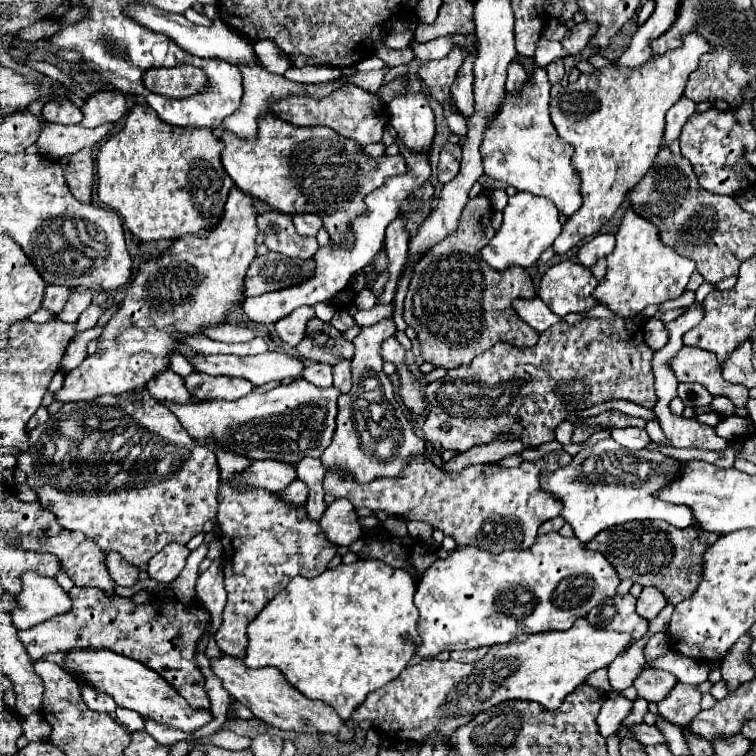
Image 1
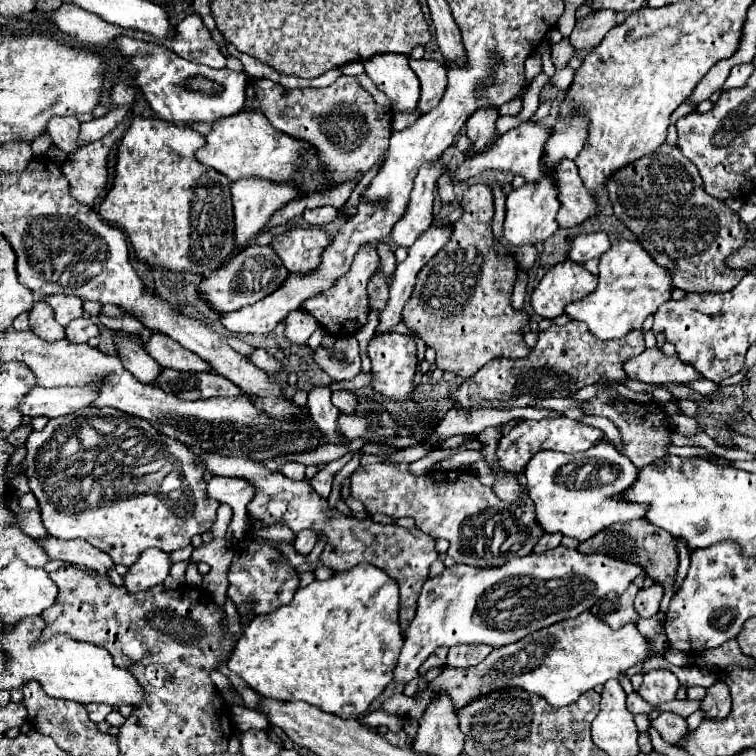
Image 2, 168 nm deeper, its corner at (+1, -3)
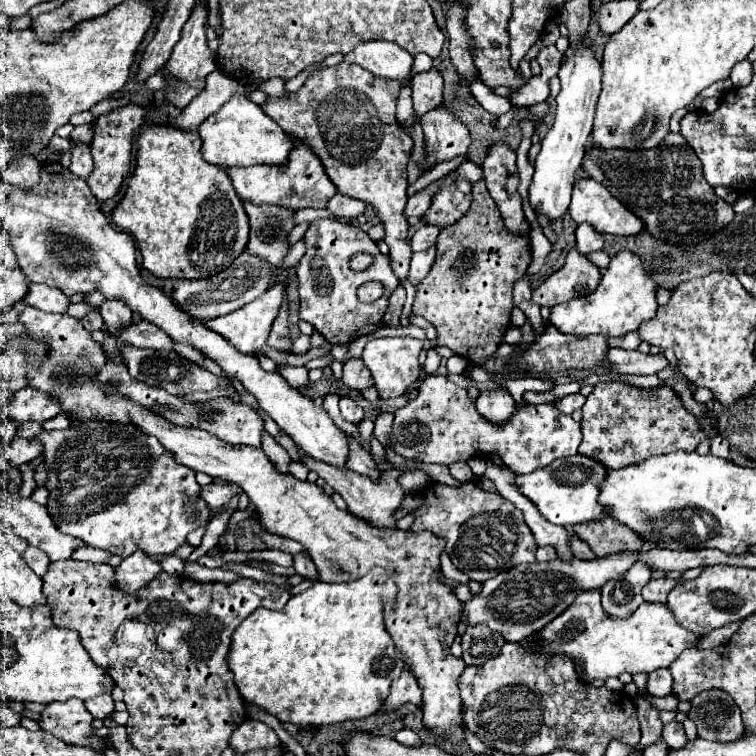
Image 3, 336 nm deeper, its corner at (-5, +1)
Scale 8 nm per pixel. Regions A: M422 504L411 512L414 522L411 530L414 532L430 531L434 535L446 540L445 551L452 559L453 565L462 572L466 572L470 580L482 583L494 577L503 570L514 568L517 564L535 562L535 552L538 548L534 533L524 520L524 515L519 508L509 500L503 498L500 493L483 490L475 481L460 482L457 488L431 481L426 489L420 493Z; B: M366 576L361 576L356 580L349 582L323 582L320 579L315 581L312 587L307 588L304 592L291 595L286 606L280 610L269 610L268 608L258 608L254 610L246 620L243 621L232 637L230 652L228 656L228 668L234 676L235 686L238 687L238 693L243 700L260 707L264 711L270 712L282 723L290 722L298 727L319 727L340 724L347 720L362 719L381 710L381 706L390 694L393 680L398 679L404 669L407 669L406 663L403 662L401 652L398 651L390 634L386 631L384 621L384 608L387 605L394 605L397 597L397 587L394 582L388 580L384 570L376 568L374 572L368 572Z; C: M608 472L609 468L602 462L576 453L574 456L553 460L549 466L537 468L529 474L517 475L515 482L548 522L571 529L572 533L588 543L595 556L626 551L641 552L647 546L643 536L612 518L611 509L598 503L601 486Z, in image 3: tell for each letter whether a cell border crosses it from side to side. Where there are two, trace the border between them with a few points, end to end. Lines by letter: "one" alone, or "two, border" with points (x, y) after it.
A: one
B: one
C: two, border (609, 515), (594, 522), (577, 523), (571, 529)

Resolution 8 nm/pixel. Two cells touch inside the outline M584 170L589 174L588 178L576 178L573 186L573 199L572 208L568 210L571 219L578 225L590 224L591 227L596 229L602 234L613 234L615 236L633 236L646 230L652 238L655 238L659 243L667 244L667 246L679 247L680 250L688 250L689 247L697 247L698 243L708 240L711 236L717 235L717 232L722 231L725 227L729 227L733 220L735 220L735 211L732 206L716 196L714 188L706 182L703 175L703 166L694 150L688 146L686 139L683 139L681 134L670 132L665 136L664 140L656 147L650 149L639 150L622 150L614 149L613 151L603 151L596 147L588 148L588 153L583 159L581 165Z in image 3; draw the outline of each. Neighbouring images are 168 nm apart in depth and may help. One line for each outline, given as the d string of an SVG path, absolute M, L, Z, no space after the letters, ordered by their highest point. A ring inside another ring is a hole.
M670 132L658 146L650 149L603 151L590 147L581 166L589 178L606 186L612 196L642 220L643 230L667 246L679 247L680 250L697 247L698 243L717 235L735 220L733 207L716 196L714 188L704 179L702 162L679 133Z
M576 178L573 186L572 208L568 210L571 219L578 225L590 224L602 234L615 236L633 236L644 229L642 220L618 201L618 199L606 189L606 186L596 182L593 178Z

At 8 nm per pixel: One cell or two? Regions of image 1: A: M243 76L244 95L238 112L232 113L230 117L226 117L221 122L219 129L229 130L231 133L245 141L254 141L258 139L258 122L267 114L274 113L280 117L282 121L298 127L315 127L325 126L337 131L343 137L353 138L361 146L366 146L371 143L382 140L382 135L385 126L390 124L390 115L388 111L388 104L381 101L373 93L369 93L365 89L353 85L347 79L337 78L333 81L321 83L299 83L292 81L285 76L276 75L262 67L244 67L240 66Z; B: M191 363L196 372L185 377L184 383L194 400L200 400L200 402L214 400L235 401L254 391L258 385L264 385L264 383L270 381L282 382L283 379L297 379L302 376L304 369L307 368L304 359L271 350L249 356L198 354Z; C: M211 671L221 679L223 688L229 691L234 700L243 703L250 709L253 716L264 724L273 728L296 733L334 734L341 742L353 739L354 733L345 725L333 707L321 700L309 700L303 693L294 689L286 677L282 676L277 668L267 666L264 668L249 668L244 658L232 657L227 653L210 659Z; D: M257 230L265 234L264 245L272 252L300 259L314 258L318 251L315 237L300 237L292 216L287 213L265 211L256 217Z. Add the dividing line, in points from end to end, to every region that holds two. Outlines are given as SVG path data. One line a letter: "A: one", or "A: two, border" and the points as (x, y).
A: two, border (349, 82), (322, 98), (302, 95), (284, 97), (275, 101), (269, 107), (270, 111)
B: two, border (196, 372), (239, 376), (248, 379), (255, 386)
C: one
D: one

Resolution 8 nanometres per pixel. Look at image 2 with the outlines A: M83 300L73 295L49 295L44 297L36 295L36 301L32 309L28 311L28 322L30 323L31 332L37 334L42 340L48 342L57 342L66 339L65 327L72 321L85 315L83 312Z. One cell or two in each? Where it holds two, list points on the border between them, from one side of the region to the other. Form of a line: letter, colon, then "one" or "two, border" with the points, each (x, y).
A: two, border (36, 300), (43, 300), (51, 308), (54, 318), (61, 325), (65, 326)

